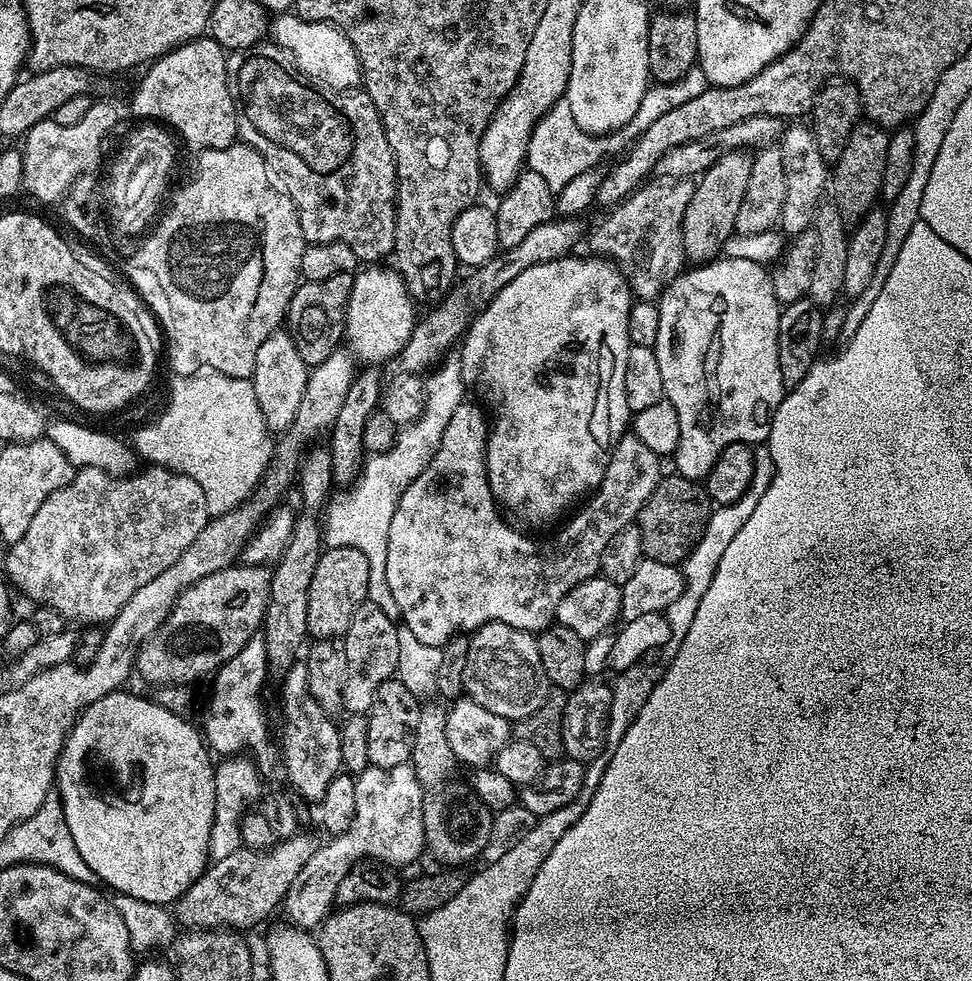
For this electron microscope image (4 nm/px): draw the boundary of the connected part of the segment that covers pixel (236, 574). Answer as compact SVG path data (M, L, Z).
M263 564L233 566L187 588L163 626L140 645L134 661L138 676L140 672L146 683L155 686L192 686L203 676L211 677L261 631L268 612L272 571Z

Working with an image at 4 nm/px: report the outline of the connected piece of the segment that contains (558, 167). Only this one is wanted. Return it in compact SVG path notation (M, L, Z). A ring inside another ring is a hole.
M698 66L689 70L680 81L673 84L653 83L645 92L640 106L634 117L620 129L603 136L591 136L576 124L570 104L564 99L558 101L535 126L528 143L528 158L526 161L529 171L541 175L553 192L561 191L575 176L595 169L607 153L621 153L632 146L637 138L654 124L655 119L669 113L676 106L690 102L690 98L698 98L709 88L706 74Z

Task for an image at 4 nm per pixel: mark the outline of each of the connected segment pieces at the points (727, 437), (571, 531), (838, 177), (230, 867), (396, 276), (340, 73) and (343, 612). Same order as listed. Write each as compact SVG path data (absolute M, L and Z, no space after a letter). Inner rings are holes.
M717 258L689 267L658 297L658 330L654 347L662 370L664 399L678 410L678 446L675 471L687 480L703 481L731 443L751 446L767 441L778 406L786 399L778 370L778 322L782 305L774 294L772 273L758 262L743 258Z
M462 402L458 406L458 410L454 410L454 415L450 417L450 426L446 426L446 434L442 434L442 442L438 446L434 458L428 463L426 470L422 470L422 474L418 474L418 478L414 478L414 482L410 482L410 486L406 486L406 490L398 502L398 510L394 510L394 519L390 522L390 538L388 539L386 548L386 582L390 585L390 594L394 594L394 602L398 602L402 624L409 627L419 641L441 649L443 649L449 640L453 640L455 636L471 634L476 629L490 622L502 622L506 626L514 626L518 630L533 634L539 634L544 629L551 627L556 619L558 602L562 602L562 598L566 598L566 594L570 594L570 590L574 590L574 586L586 582L590 577L600 572L600 559L603 556L603 551L610 544L610 540L620 531L624 531L628 527L635 525L636 517L640 515L642 506L648 501L650 494L656 489L656 485L662 479L662 471L660 472L660 464L662 464L661 457L653 454L642 442L638 442L636 436L625 434L621 440L615 441L610 466L606 470L604 480L601 482L599 488L591 493L590 499L587 501L589 504L586 505L587 503L585 503L575 513L577 516L553 538L552 544L539 544L538 541L531 540L528 536L523 536L519 532L521 529L513 526L502 515L496 498L492 495L490 482L488 481L488 457L486 453L488 450L490 424L483 411L480 413L474 405L468 403Z
M861 122L847 139L842 157L836 161L830 182L830 192L834 194L832 203L838 210L845 227L860 224L866 213L871 212L879 201L882 176L886 168L886 151L889 133L879 125Z
M300 830L294 836L281 839L267 852L255 852L241 846L234 854L230 854L230 858L222 858L209 863L204 873L180 897L174 908L175 915L182 922L184 920L187 929L197 931L223 928L245 930L244 928L258 925L275 908L277 911L281 907L284 895L290 890L290 882L298 878L298 870L302 870L302 866L310 862L310 854L314 854L317 850L317 841L312 841L304 832Z
M368 266L353 275L353 289L350 290L344 322L347 339L352 339L350 351L353 357L368 366L383 365L397 356L418 321L414 301L399 272L392 266L380 267L384 266Z
M280 14L271 21L270 40L292 55L298 70L309 80L328 90L356 90L362 84L360 55L340 28L326 22L303 20L295 14Z
M350 546L341 548L325 547L318 558L318 567L310 582L310 610L306 612L308 630L313 637L320 640L331 640L343 637L347 632L358 606L369 599L368 583L370 582L370 562L362 550Z

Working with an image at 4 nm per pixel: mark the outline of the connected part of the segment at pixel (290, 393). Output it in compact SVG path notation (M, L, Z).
M283 327L274 329L270 338L266 338L262 346L258 346L258 358L254 358L254 370L250 379L258 398L258 410L262 410L262 418L269 432L280 434L291 428L294 414L298 414L298 406L302 406L302 394L306 394L309 371L309 366L294 346L294 338Z

